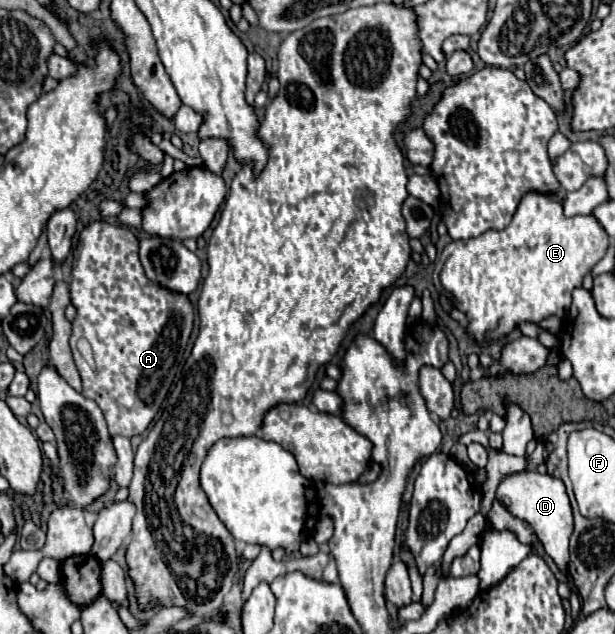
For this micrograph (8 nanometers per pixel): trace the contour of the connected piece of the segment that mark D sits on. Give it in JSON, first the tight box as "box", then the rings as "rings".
{"box":[496,471,574,571],"rings":[[[522,471],[512,473],[506,479],[500,481],[496,499],[518,519],[528,521],[532,529],[536,531],[540,543],[544,545],[546,553],[554,559],[560,571],[566,569],[570,557],[568,557],[568,541],[574,531],[574,517],[572,517],[572,505],[566,493],[566,487],[560,479],[542,475],[538,471]]]}

